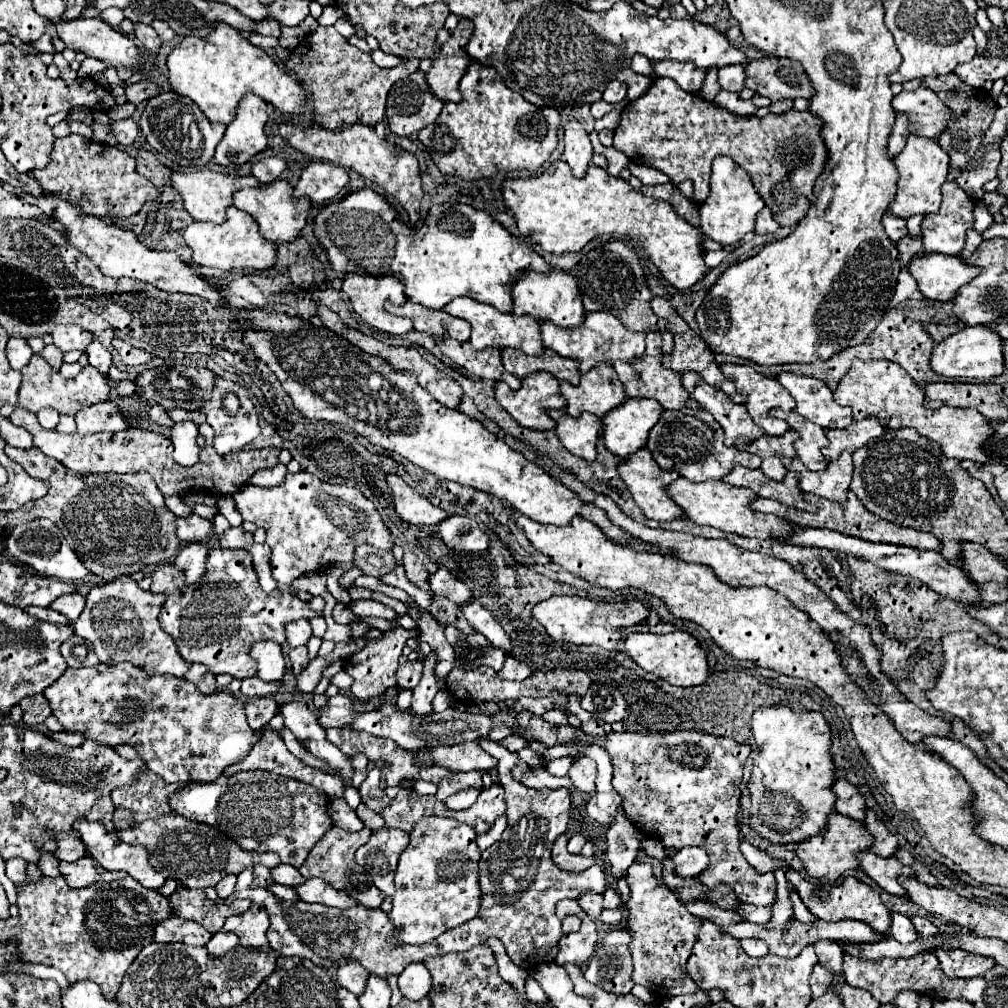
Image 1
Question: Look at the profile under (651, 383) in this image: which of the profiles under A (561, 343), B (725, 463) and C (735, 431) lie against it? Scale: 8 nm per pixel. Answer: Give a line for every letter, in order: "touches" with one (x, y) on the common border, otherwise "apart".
A: touches (636, 358)
B: touches (674, 409)
C: touches (684, 386)

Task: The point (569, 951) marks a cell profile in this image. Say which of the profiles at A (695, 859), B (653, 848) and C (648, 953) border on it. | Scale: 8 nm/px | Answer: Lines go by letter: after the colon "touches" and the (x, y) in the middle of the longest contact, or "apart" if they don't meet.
A: apart
B: apart
C: apart

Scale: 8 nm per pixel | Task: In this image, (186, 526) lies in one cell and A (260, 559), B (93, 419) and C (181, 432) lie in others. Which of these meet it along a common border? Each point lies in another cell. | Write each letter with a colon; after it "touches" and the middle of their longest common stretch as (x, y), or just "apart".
A: apart
B: apart
C: apart

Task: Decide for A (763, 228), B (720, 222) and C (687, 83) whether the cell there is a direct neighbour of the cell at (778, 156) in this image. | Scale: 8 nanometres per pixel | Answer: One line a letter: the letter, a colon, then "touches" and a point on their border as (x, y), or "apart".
A: touches (772, 215)
B: touches (741, 168)
C: touches (677, 83)

